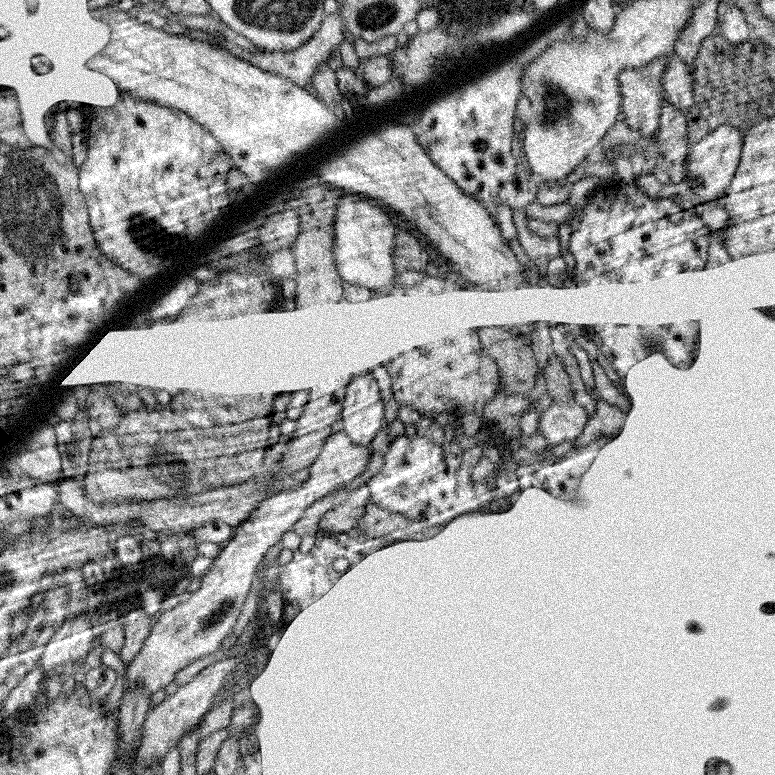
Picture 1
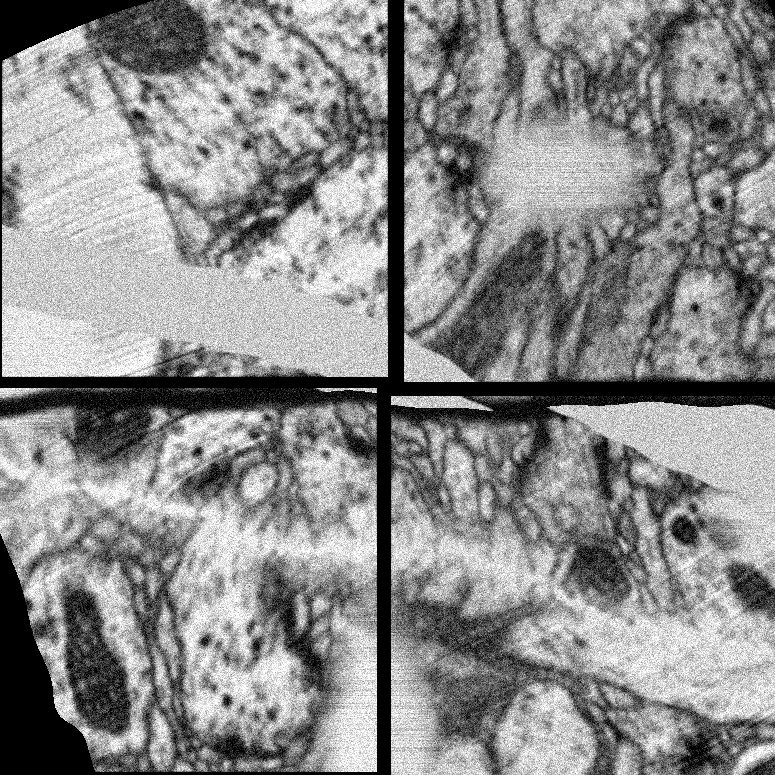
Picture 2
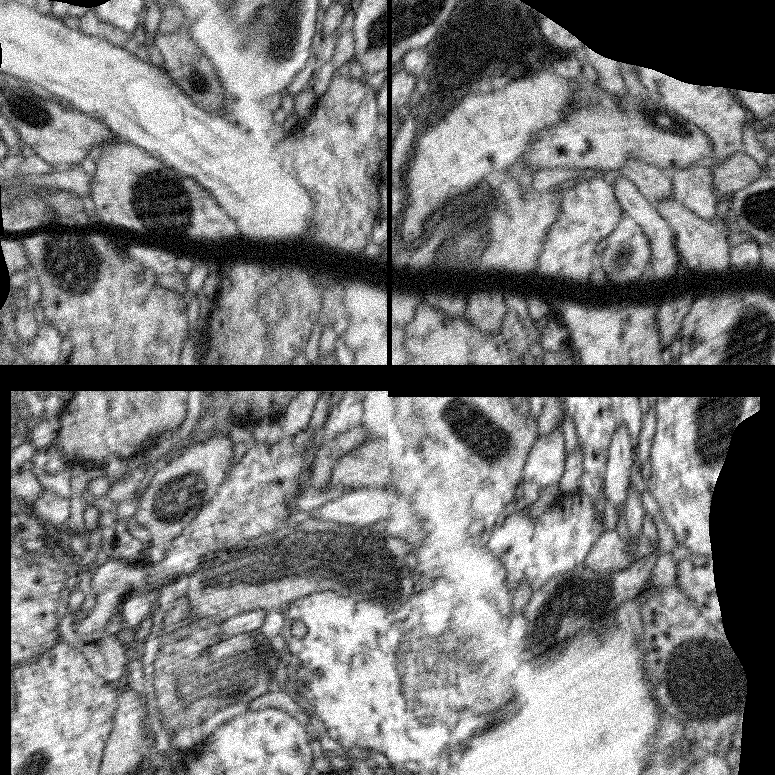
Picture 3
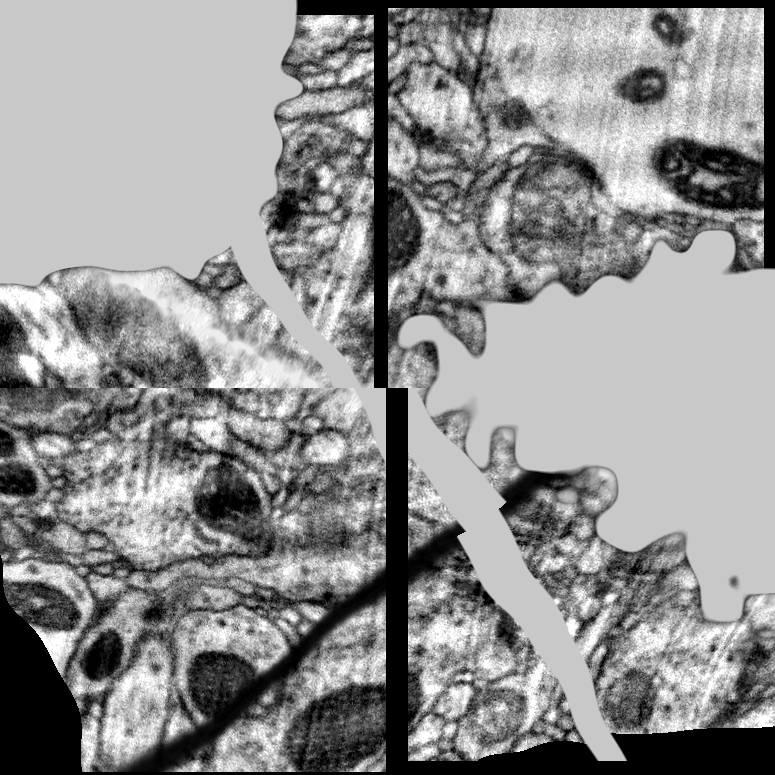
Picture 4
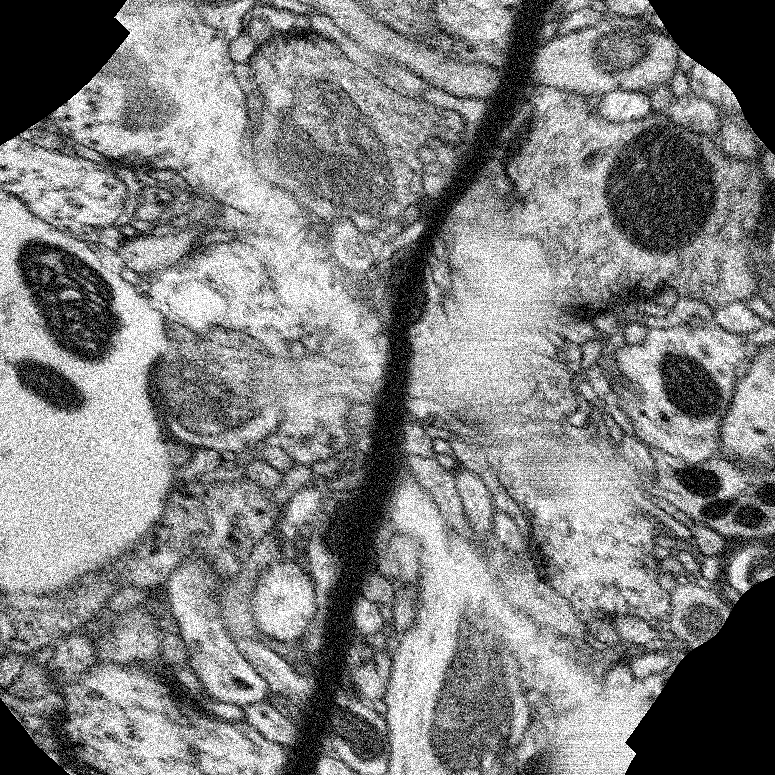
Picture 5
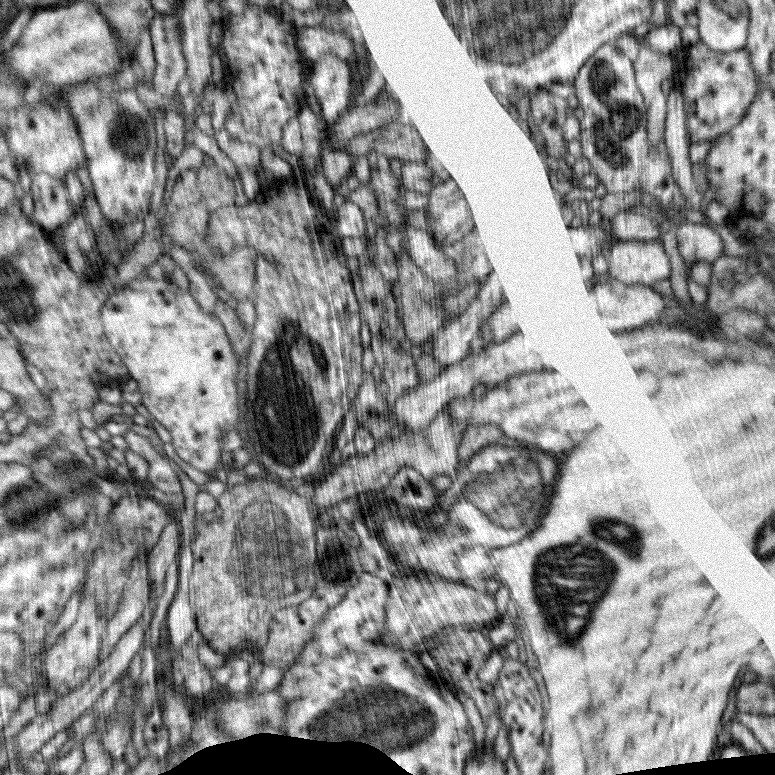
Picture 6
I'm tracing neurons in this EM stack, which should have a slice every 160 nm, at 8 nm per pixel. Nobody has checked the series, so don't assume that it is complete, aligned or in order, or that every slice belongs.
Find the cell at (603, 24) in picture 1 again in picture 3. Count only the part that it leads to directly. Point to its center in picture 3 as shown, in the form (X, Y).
(636, 207)

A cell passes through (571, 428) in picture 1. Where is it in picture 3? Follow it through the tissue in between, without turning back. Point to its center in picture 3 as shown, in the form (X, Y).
(549, 459)

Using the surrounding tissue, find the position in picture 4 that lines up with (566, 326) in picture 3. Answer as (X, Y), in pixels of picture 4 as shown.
(321, 193)

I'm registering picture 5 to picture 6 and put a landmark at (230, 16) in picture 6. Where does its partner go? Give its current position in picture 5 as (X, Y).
(635, 570)

